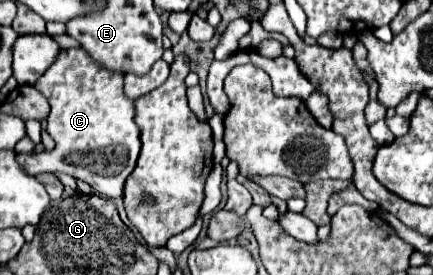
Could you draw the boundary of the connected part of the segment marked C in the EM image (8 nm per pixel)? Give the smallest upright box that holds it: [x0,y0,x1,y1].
[16,48,140,198]

